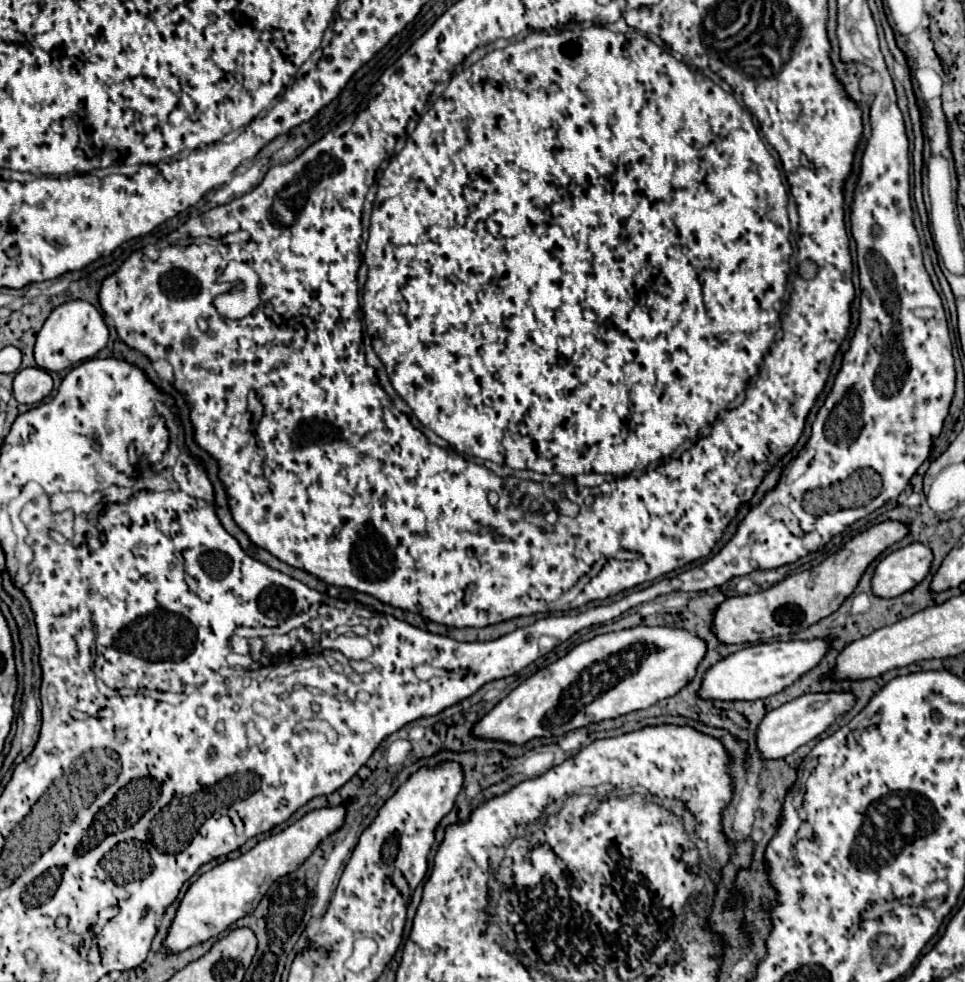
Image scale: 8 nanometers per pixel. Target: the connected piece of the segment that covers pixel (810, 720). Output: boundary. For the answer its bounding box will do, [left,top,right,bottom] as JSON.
[758,691,856,759]

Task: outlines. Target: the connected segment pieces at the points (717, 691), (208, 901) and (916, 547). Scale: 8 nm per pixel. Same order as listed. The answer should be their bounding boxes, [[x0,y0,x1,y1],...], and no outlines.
[[700,639,832,701],[164,807,344,953],[872,543,932,599]]

